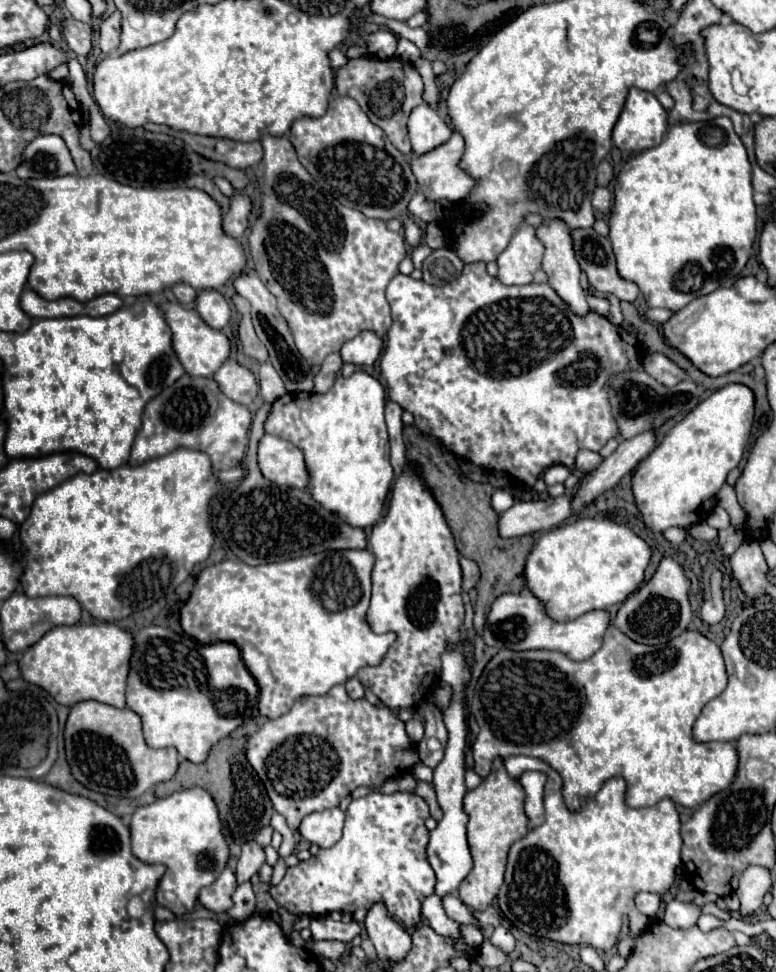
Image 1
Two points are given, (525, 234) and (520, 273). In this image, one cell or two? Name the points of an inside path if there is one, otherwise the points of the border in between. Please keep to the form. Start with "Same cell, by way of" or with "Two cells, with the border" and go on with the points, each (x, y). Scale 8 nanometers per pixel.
Same cell, by way of (515, 259)

